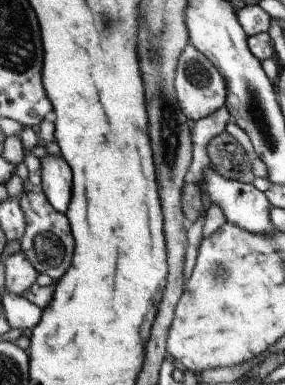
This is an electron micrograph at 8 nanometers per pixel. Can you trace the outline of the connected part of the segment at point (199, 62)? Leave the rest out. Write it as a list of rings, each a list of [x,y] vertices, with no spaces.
[[[188,43],[181,53],[173,85],[180,113],[193,122],[205,117],[205,115],[211,115],[219,107],[224,106],[226,88],[221,75],[217,73],[213,63],[201,51],[197,51],[191,43]]]

